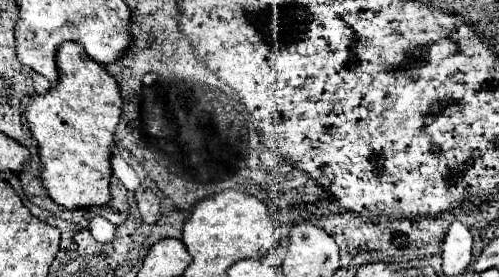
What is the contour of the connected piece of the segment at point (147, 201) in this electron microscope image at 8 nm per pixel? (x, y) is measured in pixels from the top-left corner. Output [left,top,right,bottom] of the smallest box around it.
[135,188,161,224]

